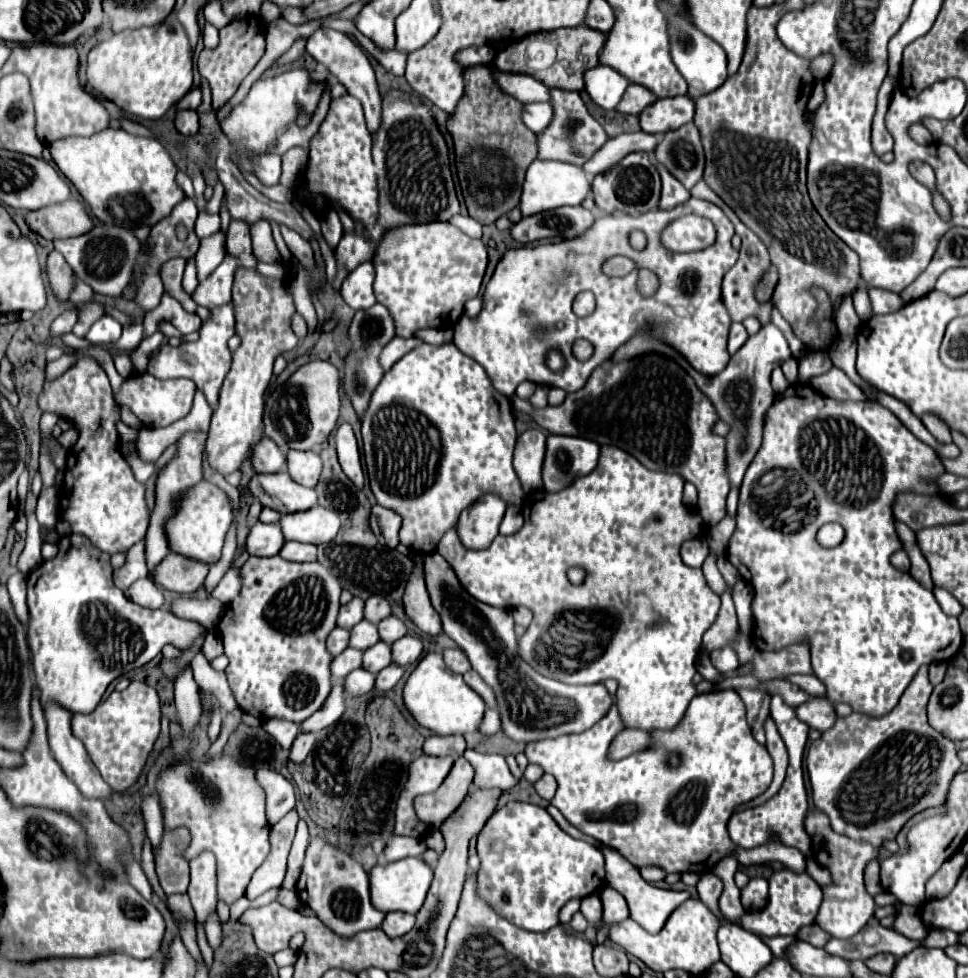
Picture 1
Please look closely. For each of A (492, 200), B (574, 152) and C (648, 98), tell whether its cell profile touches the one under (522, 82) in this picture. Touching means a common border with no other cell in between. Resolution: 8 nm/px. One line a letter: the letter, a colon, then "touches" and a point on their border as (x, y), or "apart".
A: touches (502, 89)
B: touches (551, 96)
C: apart

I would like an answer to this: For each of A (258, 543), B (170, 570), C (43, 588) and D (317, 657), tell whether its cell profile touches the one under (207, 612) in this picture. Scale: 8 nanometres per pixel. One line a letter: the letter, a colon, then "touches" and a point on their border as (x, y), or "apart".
A: apart
B: touches (183, 594)
C: touches (187, 618)
D: touches (221, 617)

